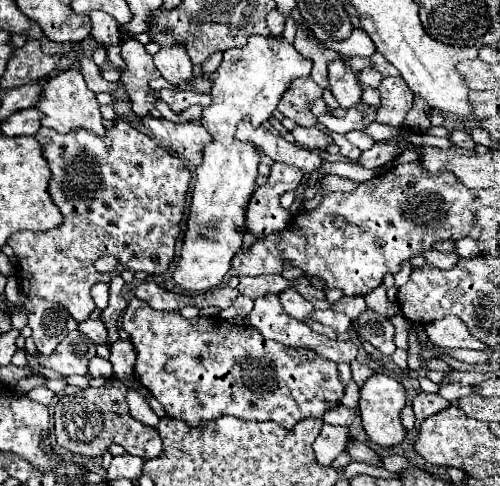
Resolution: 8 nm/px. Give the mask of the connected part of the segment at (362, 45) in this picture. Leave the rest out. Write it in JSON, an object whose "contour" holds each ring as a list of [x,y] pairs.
{"contour":[[[354,28],[352,30],[352,36],[346,38],[346,40],[328,40],[328,42],[322,42],[326,48],[332,48],[336,50],[340,56],[372,56],[372,52],[376,52],[370,36],[360,30],[360,28]]]}

